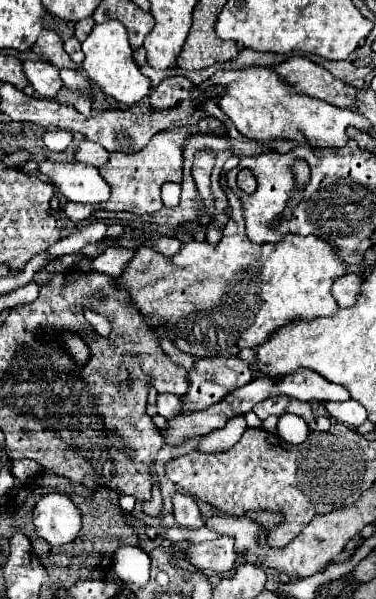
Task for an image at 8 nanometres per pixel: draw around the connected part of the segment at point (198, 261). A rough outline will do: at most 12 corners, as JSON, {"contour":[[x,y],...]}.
{"contour":[[240,198],[216,246],[140,246],[118,282],[196,358],[334,316],[338,248],[252,244]]}

